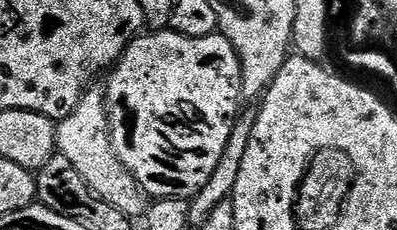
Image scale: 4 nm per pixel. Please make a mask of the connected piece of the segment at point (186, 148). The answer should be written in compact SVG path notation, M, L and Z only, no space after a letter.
M147 31L136 37L120 55L109 73L111 90L108 88L105 93L111 146L148 198L190 199L209 183L209 175L213 175L217 163L221 163L221 151L225 151L235 118L241 112L242 74L233 43L220 32L205 35L205 39L189 39L170 31Z

